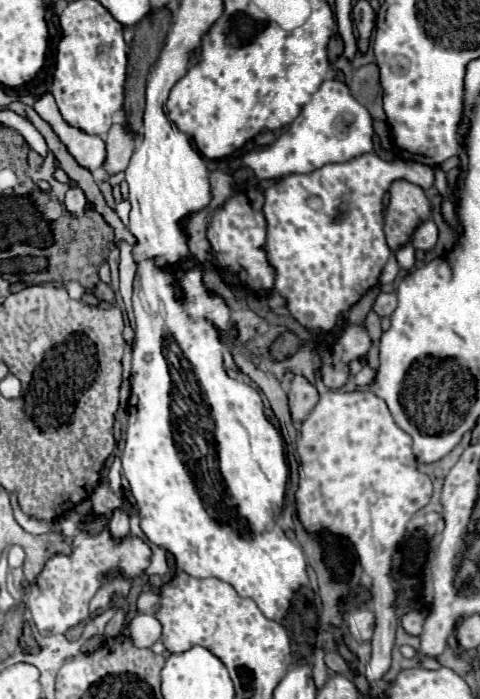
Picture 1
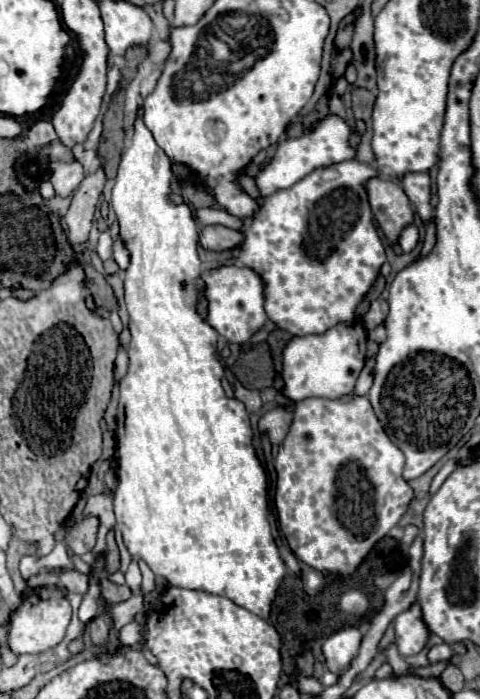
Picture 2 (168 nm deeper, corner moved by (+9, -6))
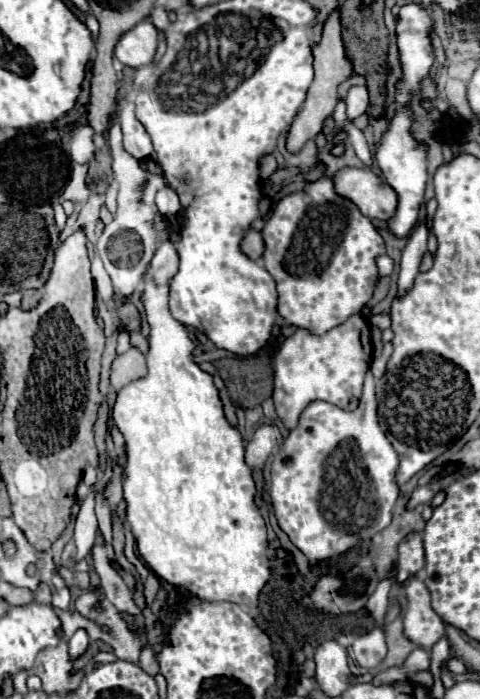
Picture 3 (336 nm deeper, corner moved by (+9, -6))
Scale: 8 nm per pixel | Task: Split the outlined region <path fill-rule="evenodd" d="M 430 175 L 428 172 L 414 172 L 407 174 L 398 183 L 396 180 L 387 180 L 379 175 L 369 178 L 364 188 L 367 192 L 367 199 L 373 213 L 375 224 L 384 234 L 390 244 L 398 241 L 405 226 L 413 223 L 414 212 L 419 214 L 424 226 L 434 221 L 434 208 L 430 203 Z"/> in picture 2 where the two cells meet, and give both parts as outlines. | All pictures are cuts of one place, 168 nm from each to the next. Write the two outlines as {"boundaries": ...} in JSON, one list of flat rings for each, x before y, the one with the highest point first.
{"boundaries":[[[414,172,407,174,400,182,404,192,407,193,415,212,419,214,424,226,434,221,434,208,430,203,430,175,428,172]],[[379,175,364,185,375,224,390,244,398,241,405,226,413,223,415,209,396,180]]]}

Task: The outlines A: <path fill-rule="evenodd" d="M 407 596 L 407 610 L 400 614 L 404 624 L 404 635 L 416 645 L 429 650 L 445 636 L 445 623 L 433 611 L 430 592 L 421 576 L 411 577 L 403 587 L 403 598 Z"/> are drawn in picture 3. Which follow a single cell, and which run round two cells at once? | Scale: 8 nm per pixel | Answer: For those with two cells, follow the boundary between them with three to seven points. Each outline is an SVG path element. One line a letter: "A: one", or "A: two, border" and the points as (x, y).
A: one

